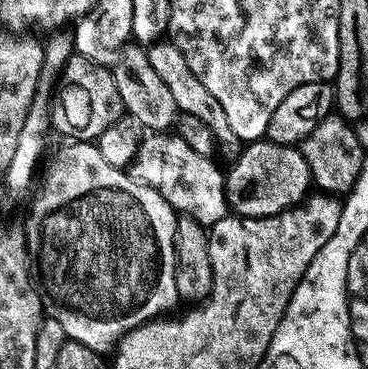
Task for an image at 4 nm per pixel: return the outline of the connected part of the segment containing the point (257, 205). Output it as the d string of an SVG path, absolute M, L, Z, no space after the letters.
M265 137L249 142L245 147L248 148L237 157L236 164L230 169L227 168L224 181L229 208L237 216L246 219L265 219L289 211L308 198L313 186L312 174L299 146L273 143Z

